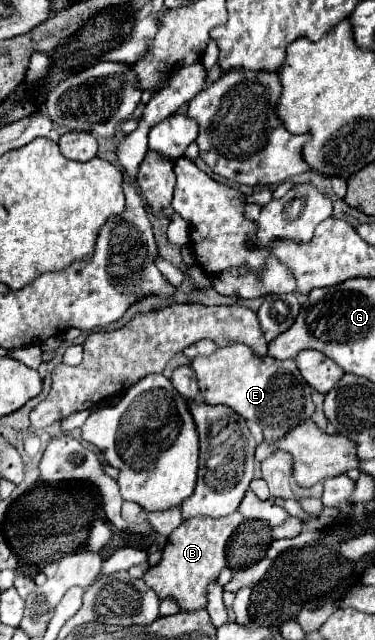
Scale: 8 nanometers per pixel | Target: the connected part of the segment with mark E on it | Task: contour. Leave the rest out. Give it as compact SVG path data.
M235 343L207 357L191 361L197 373L199 389L209 405L227 405L247 421L257 421L263 427L265 443L277 443L299 423L311 419L315 403L311 399L311 387L301 379L301 373L293 359L277 361L273 357L255 357L251 347Z

